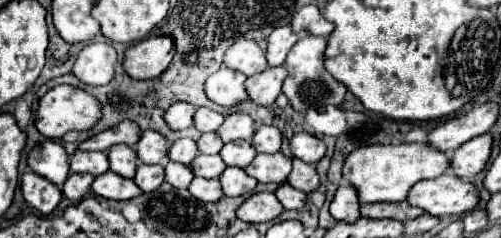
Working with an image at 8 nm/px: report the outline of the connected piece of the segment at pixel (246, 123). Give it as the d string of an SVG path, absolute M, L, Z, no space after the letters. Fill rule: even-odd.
M232 113L226 117L224 125L218 129L218 135L248 135L248 137L222 137L224 143L236 141L236 139L252 139L256 133L256 123L246 113Z

